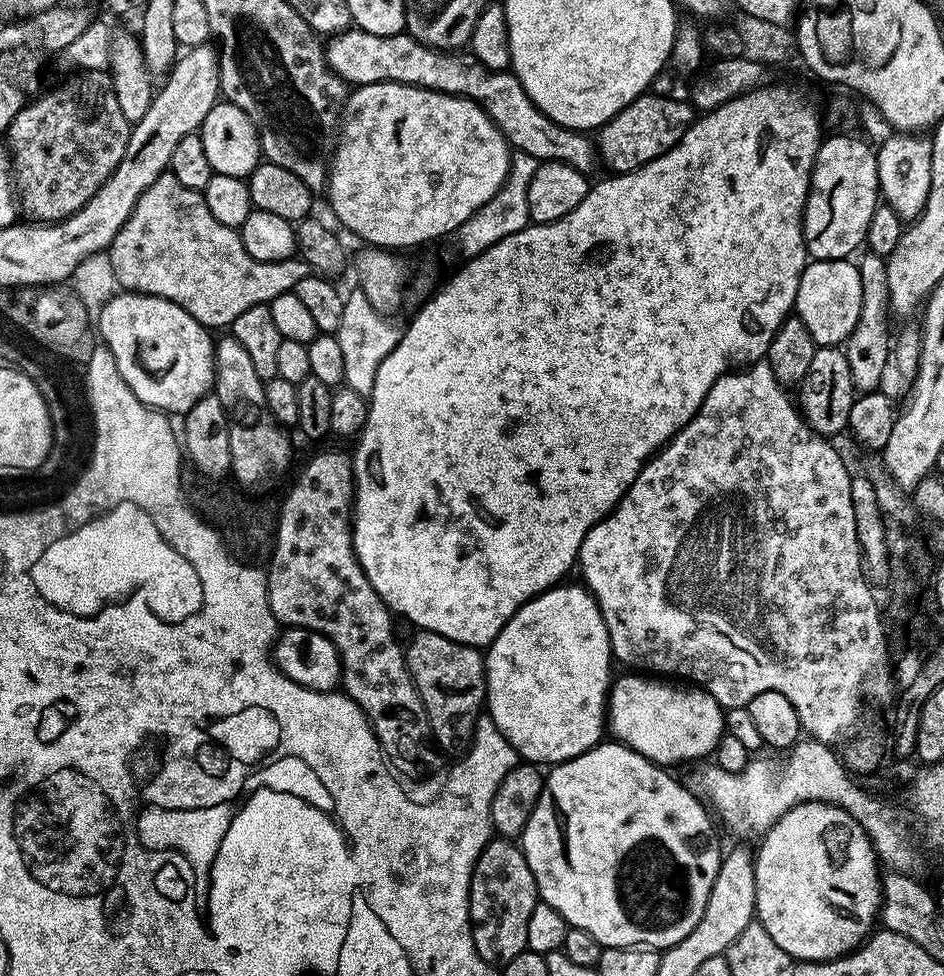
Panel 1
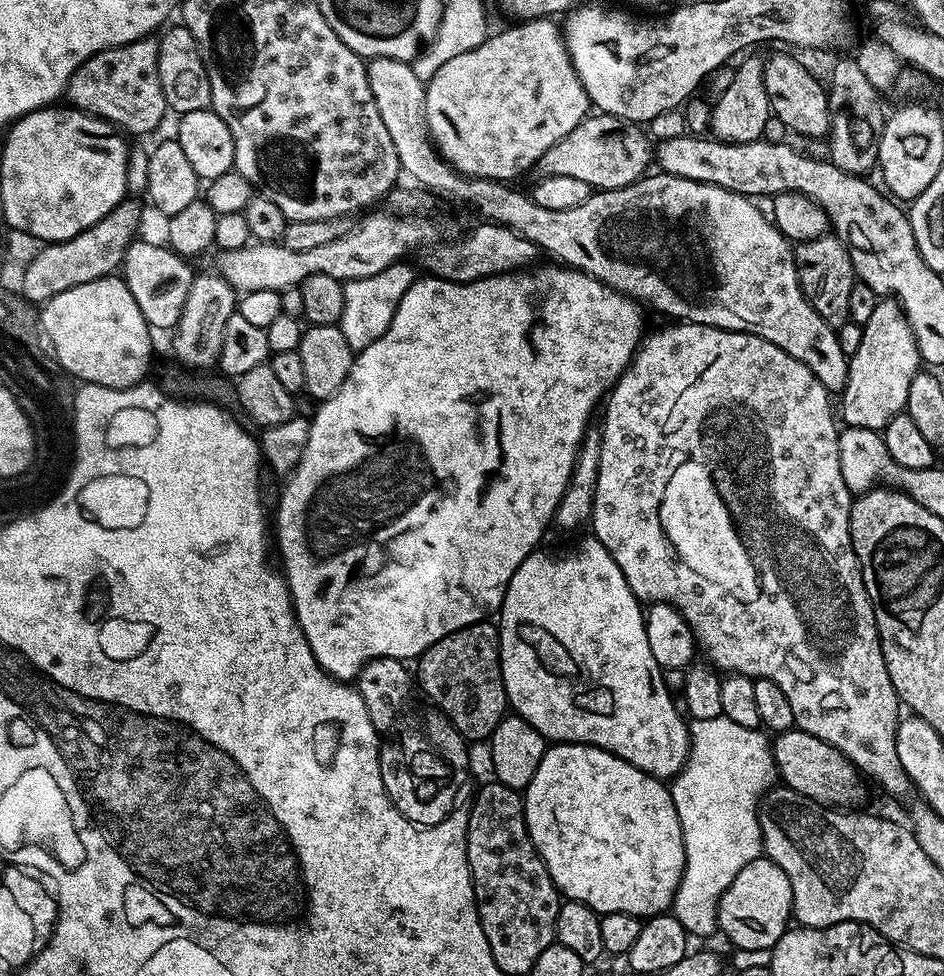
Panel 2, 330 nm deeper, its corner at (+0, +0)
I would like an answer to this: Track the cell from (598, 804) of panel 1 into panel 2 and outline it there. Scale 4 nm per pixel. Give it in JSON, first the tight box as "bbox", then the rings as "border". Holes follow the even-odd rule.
{"bbox":[524,743,684,918],"border":[[[553,743],[545,747],[542,762],[538,762],[538,770],[528,784],[524,797],[524,817],[528,823],[528,833],[544,860],[550,878],[557,889],[567,899],[577,900],[590,906],[597,914],[630,914],[647,918],[667,913],[672,907],[672,899],[678,890],[678,882],[682,878],[684,869],[684,843],[682,842],[682,822],[678,822],[678,810],[674,810],[674,798],[671,787],[665,781],[654,778],[638,766],[618,758],[613,752],[595,748],[589,744],[558,744]]]}

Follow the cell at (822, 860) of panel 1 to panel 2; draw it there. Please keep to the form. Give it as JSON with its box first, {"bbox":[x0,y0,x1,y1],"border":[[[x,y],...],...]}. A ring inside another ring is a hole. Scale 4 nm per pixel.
{"bbox":[718,858,791,949],"border":[[[761,858],[750,862],[750,866],[746,870],[742,870],[738,874],[738,878],[734,878],[734,882],[730,882],[726,894],[722,894],[718,910],[719,931],[728,935],[733,949],[773,949],[782,938],[782,934],[788,931],[790,927],[789,917],[791,916],[790,878],[786,878],[784,871],[775,862]]]}

